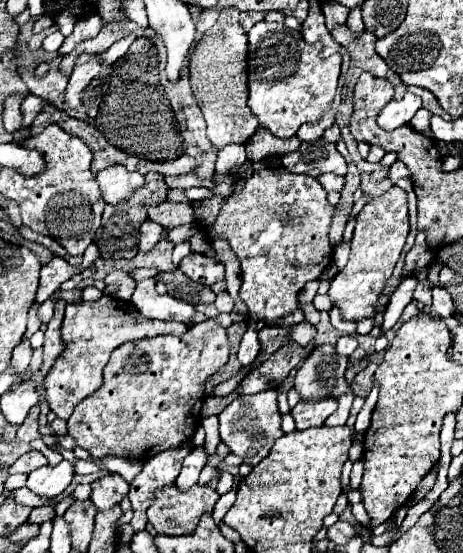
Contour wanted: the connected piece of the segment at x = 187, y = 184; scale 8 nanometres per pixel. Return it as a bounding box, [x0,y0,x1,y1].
[165,173,214,190]

